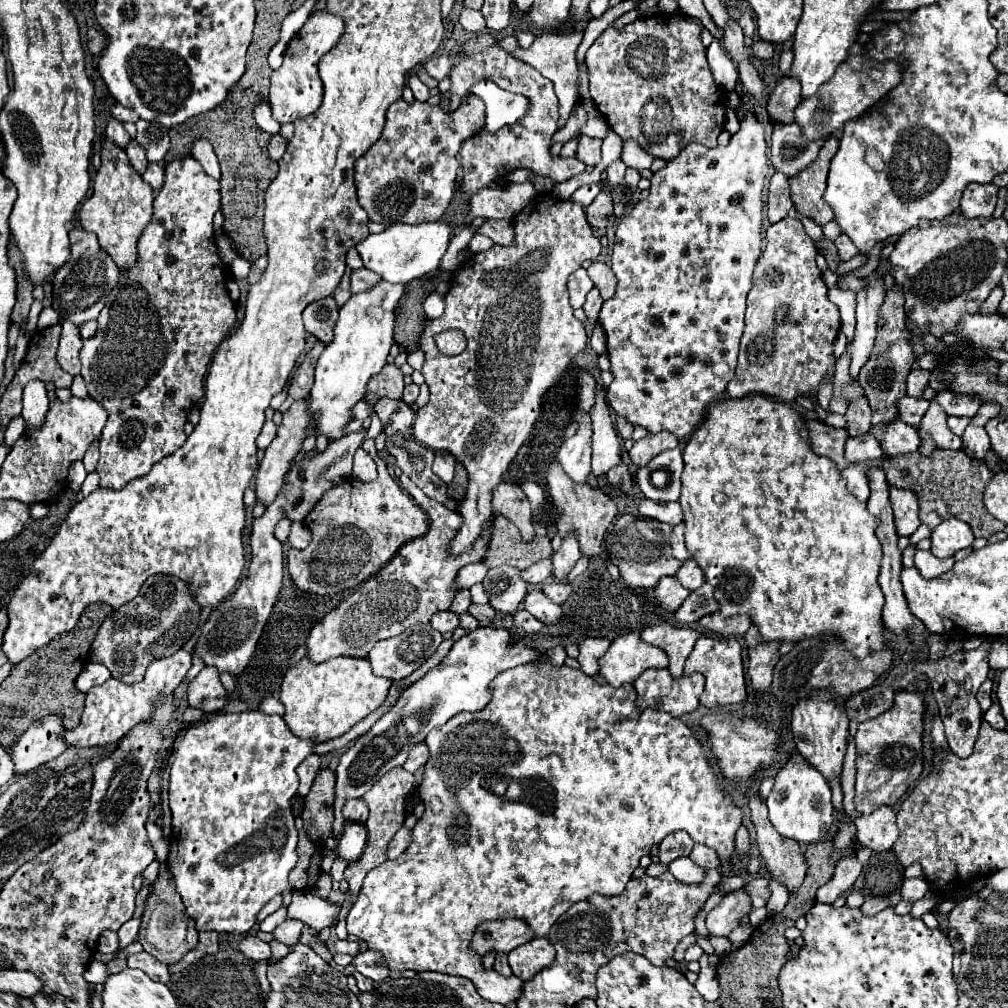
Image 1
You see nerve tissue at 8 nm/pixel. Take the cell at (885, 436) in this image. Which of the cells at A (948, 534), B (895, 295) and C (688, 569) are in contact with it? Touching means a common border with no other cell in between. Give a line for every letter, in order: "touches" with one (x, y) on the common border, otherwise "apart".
A: apart
B: touches (885, 424)
C: apart

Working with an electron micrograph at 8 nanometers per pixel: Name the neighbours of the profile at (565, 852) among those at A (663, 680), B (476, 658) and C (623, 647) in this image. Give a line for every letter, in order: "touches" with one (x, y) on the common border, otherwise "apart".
A: touches (650, 708)
B: touches (488, 702)
C: touches (619, 685)

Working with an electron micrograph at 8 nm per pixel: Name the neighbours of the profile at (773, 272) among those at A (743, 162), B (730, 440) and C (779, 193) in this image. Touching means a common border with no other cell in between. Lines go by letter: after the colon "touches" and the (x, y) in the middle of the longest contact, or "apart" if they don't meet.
A: touches (744, 314)
B: touches (758, 395)
C: touches (782, 218)

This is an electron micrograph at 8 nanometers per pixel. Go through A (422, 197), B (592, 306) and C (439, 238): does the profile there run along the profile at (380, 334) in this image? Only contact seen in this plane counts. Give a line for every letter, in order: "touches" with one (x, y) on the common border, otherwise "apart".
A: apart
B: apart
C: touches (393, 283)

